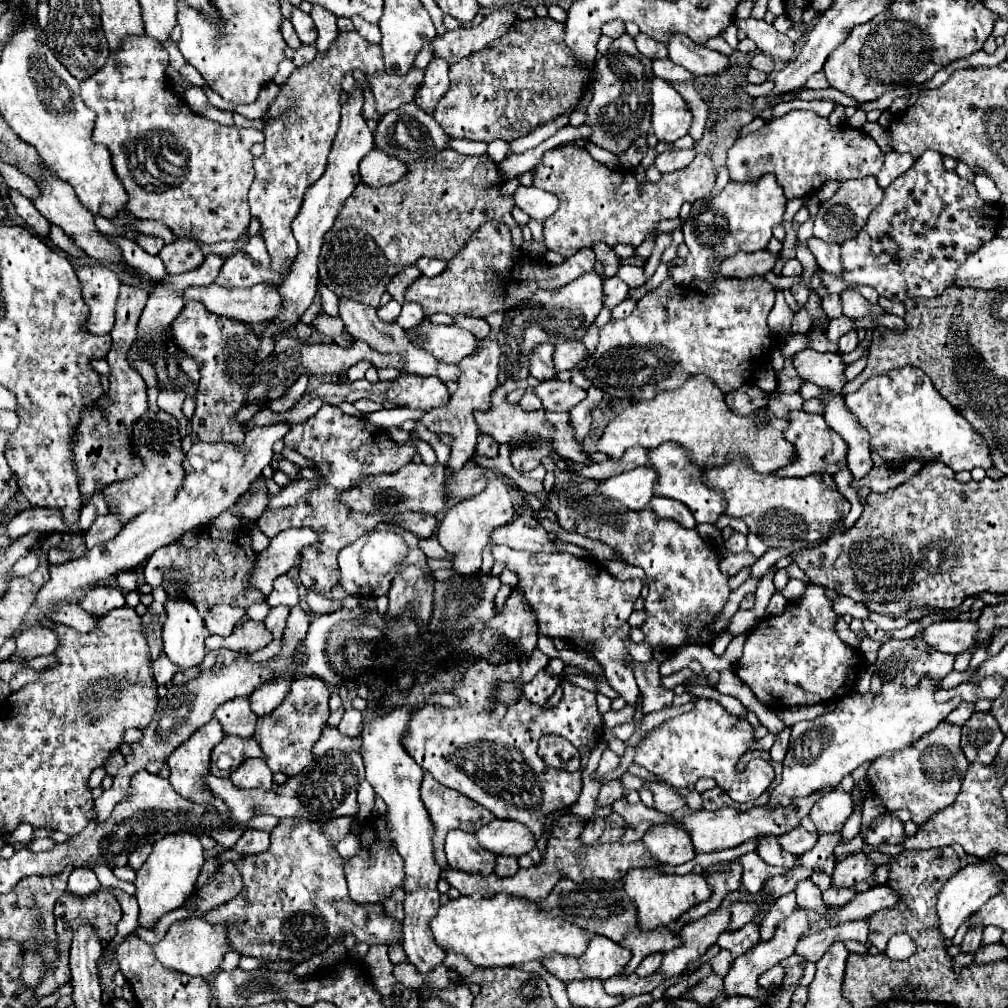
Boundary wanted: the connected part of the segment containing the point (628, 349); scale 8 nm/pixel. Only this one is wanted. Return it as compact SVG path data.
M714 258L714 260L708 262L712 274L716 274L716 278L714 278L714 282L712 282L714 288L716 288L714 294L702 294L702 292L698 292L698 290L686 290L686 286L678 286L678 284L672 282L672 278L666 278L658 288L654 288L652 292L644 294L644 296L638 300L636 310L634 310L628 318L624 318L624 320L610 320L608 324L604 324L602 330L600 330L600 342L598 342L594 354L590 356L590 360L588 360L586 368L584 368L586 378L590 378L590 380L594 382L594 386L600 388L602 392L606 392L606 394L610 394L610 396L614 396L614 398L620 398L620 400L626 398L626 400L632 400L632 402L638 402L638 400L652 400L658 392L666 392L666 390L680 388L690 376L696 376L696 374L706 374L706 376L710 376L710 378L714 378L716 384L718 384L718 388L720 388L722 392L726 392L726 394L730 394L730 392L738 390L742 384L750 382L750 380L752 380L752 368L754 368L754 364L762 358L764 350L768 348L768 356L770 356L770 352L776 348L776 338L774 338L774 334L770 332L770 328L768 328L768 324L766 324L766 318L768 318L768 314L770 314L770 310L772 310L772 306L774 306L774 286L772 286L770 282L766 282L762 276L754 276L754 278L748 278L748 280L726 278L726 276L720 274L720 264L722 264L720 258Z

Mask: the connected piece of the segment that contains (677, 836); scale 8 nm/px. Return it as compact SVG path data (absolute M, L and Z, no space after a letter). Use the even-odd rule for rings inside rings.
M662 824L662 828L652 828L644 834L642 842L654 858L670 866L684 864L696 856L694 846L690 844L690 836L686 836L686 832L680 832L680 828L674 828L674 824Z

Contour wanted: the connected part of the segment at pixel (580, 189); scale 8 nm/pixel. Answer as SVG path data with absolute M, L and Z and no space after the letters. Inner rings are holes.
M574 146L554 148L544 152L542 160L532 170L534 186L558 196L560 206L550 220L544 220L546 248L570 258L580 248L592 248L594 242L604 242L610 248L616 244L640 246L652 234L656 222L678 218L684 202L706 198L716 184L716 168L706 152L700 152L688 168L664 174L658 182L640 184L632 170L610 170L590 156L588 150Z

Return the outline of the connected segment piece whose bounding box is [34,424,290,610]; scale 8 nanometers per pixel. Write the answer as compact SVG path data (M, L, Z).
M288 424L274 426L256 426L246 434L244 448L236 448L230 444L204 444L198 442L186 454L182 462L184 482L176 494L176 500L170 506L152 506L146 512L138 514L132 522L128 522L122 532L106 542L88 550L82 558L70 560L62 566L50 566L50 580L38 592L34 606L46 610L52 608L54 602L70 600L74 594L88 590L100 580L114 578L118 572L134 570L140 562L144 562L154 550L172 544L178 536L198 526L208 526L212 518L220 512L230 510L234 502L250 488L250 484L262 474L264 466L272 460L272 446L276 440L284 438L290 430Z

